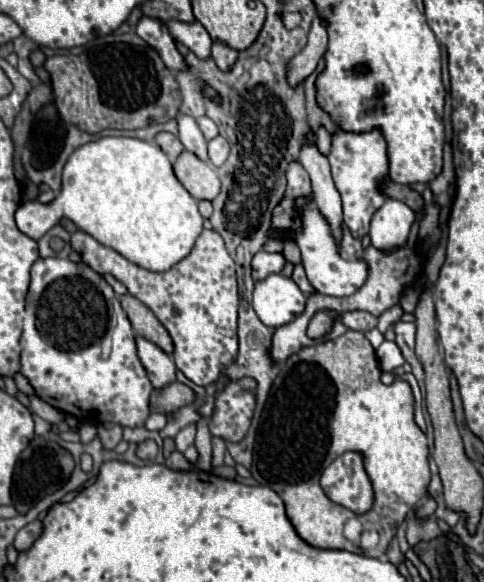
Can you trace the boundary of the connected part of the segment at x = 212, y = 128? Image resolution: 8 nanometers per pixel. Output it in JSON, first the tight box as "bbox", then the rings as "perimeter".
{"bbox":[197,116,219,140],"perimeter":[[[207,116],[197,118],[197,124],[199,124],[199,128],[201,128],[201,132],[203,132],[203,136],[205,136],[207,140],[211,140],[211,138],[215,138],[215,136],[219,134],[217,124],[215,124],[211,118],[207,118]]]}

